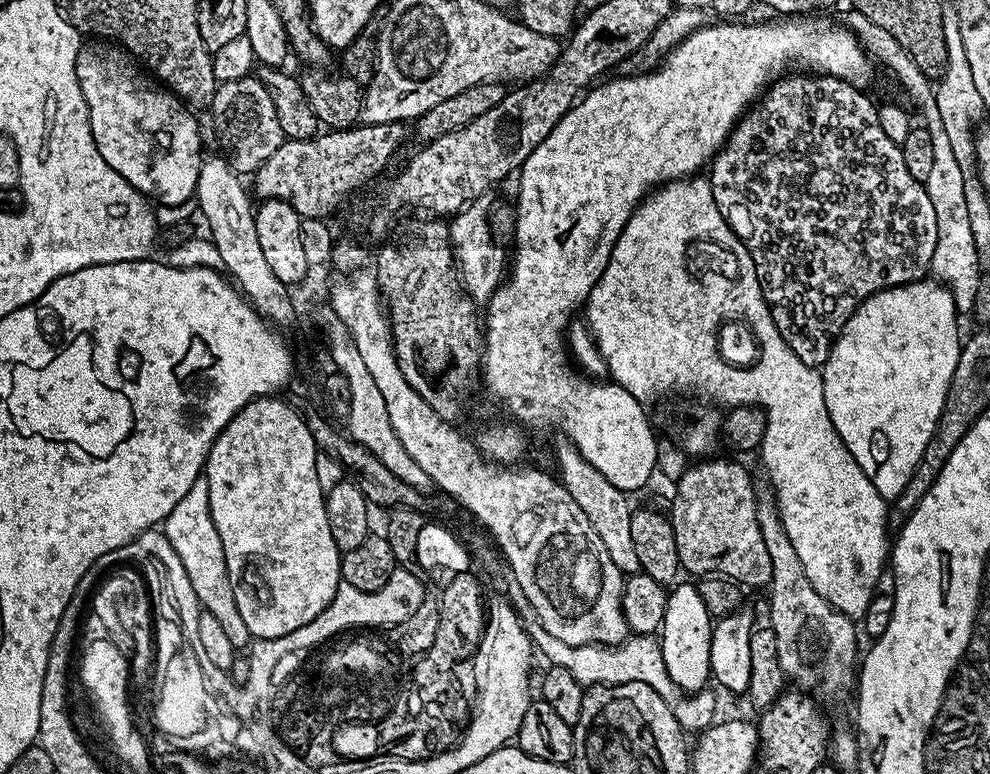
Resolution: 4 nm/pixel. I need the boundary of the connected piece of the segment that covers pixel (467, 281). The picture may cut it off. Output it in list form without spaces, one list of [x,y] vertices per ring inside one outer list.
[[[487,195],[478,197],[464,211],[455,213],[448,224],[448,236],[454,249],[454,264],[463,291],[476,302],[487,302],[506,276],[506,252],[504,256],[499,242],[492,237],[492,220],[488,217],[492,204],[488,199]]]

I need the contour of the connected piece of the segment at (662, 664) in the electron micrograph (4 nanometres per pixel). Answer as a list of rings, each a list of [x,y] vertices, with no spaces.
[[[515,582],[509,583],[507,599],[516,610],[516,615],[523,620],[523,626],[531,638],[535,651],[540,652],[548,659],[549,665],[557,664],[566,670],[570,670],[570,674],[574,674],[574,678],[578,678],[578,682],[582,685],[589,686],[594,684],[622,684],[632,682],[642,682],[652,687],[658,692],[669,704],[670,710],[673,711],[675,718],[685,730],[703,730],[713,723],[712,715],[716,712],[716,696],[709,690],[701,690],[695,694],[686,694],[676,683],[670,678],[670,674],[666,670],[666,662],[662,658],[662,650],[660,649],[659,639],[655,635],[642,636],[633,635],[619,646],[605,646],[603,644],[587,644],[586,646],[570,646],[566,642],[554,638],[541,626],[540,621],[536,619],[534,610],[530,606],[530,602],[526,598],[526,594],[522,594],[522,586],[518,586]]]

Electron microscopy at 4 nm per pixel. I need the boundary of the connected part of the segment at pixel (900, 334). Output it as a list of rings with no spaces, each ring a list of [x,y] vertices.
[[[936,278],[875,292],[856,307],[822,366],[830,422],[834,422],[834,430],[838,430],[854,462],[862,466],[862,474],[874,482],[874,490],[889,502],[906,490],[906,482],[910,482],[942,414],[946,390],[962,347],[956,318],[958,311],[951,290]]]

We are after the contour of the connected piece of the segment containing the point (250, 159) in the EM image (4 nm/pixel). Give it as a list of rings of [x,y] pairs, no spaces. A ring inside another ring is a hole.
[[[249,74],[215,85],[210,105],[210,123],[216,131],[219,147],[229,148],[232,156],[227,157],[228,165],[237,174],[254,174],[282,146],[286,139],[282,125],[278,123],[278,112],[274,110],[274,102],[266,90],[264,83],[255,75]]]

